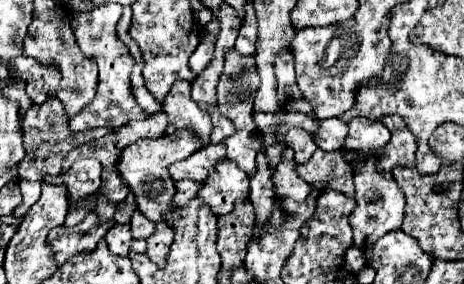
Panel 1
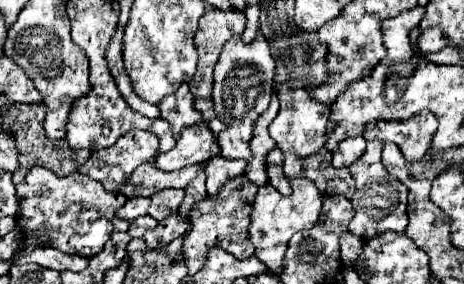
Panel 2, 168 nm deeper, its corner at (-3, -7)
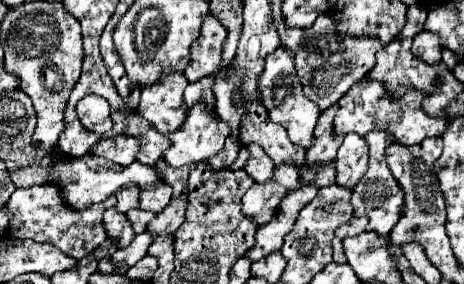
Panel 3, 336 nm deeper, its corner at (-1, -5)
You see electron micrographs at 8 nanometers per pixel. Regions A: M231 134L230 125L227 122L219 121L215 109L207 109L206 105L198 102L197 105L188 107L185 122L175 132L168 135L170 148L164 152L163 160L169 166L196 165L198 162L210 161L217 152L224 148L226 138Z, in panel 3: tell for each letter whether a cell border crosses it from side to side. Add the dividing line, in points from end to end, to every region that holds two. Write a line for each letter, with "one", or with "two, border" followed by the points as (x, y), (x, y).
A: one

